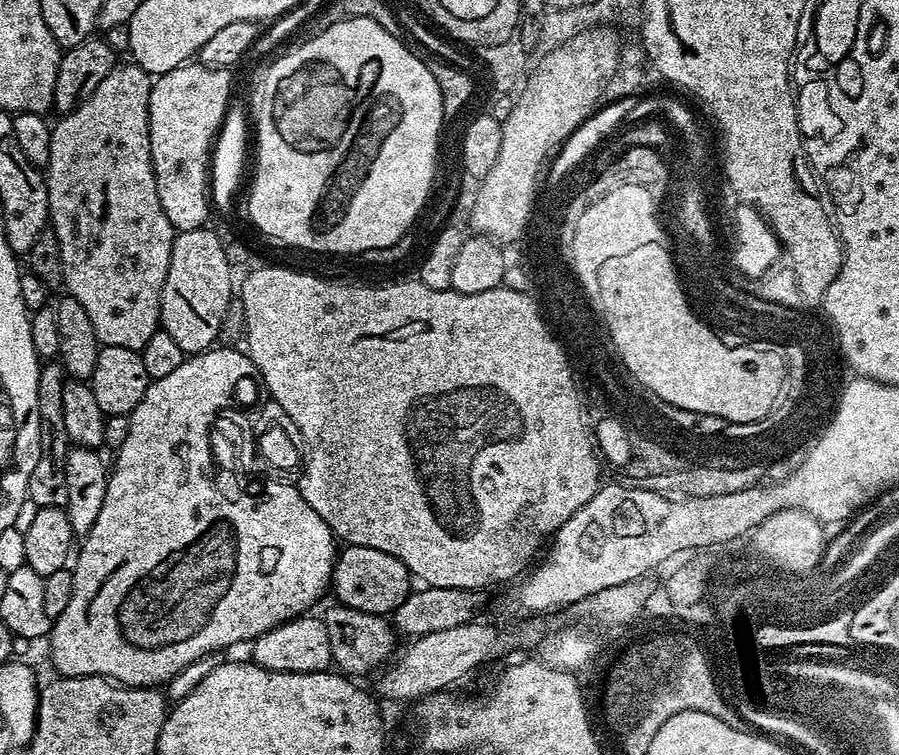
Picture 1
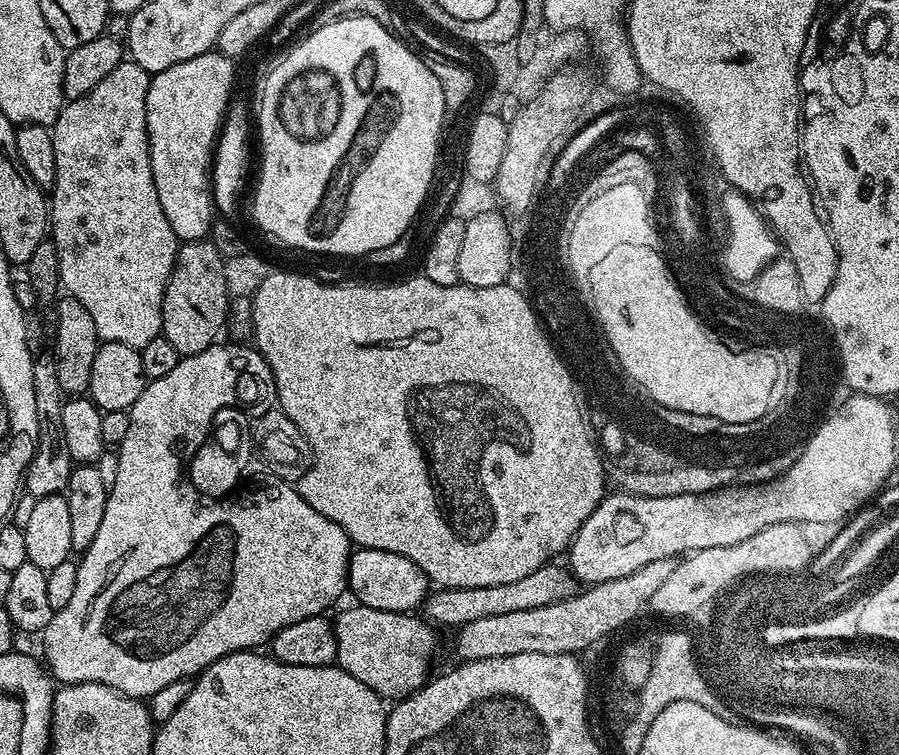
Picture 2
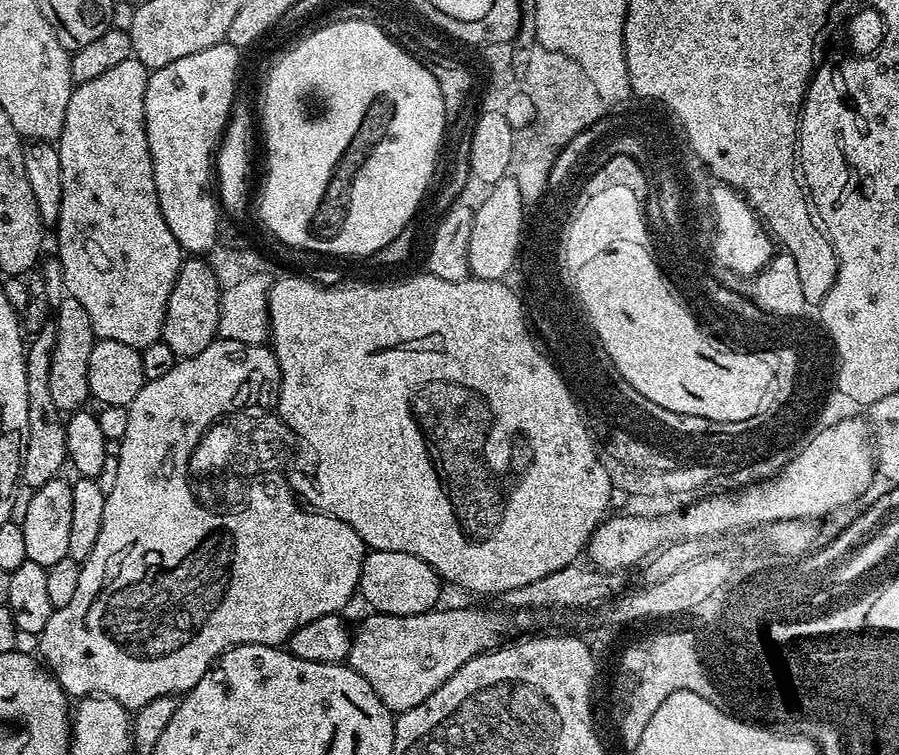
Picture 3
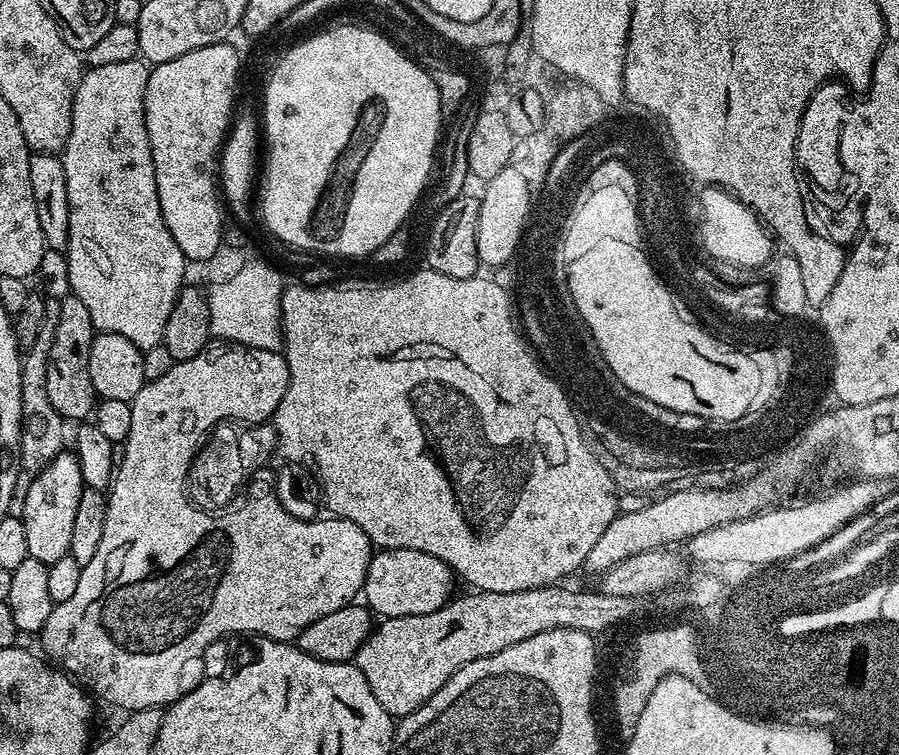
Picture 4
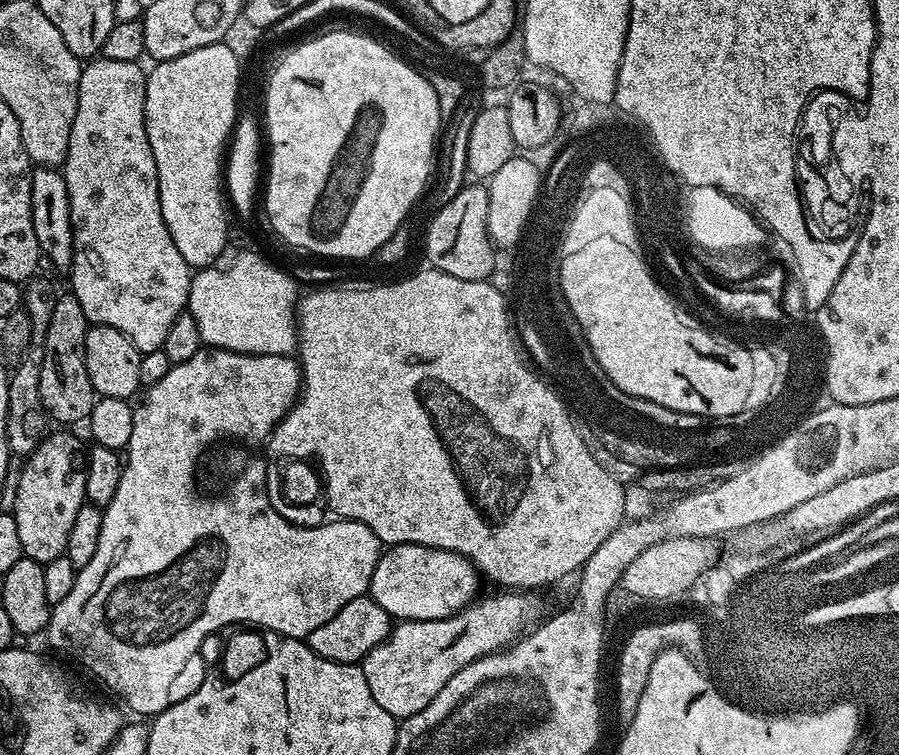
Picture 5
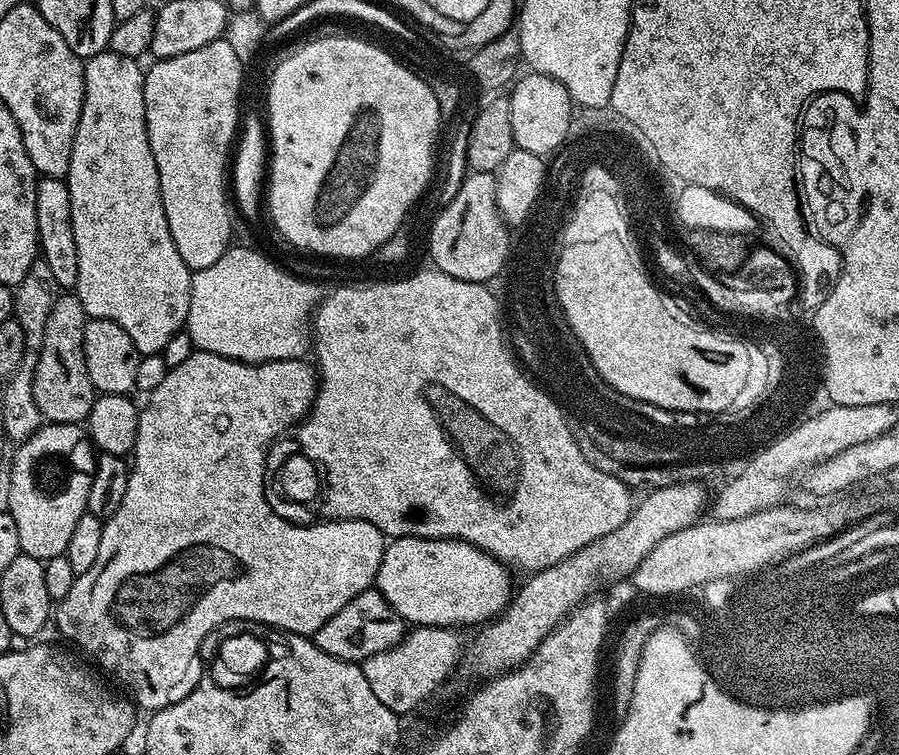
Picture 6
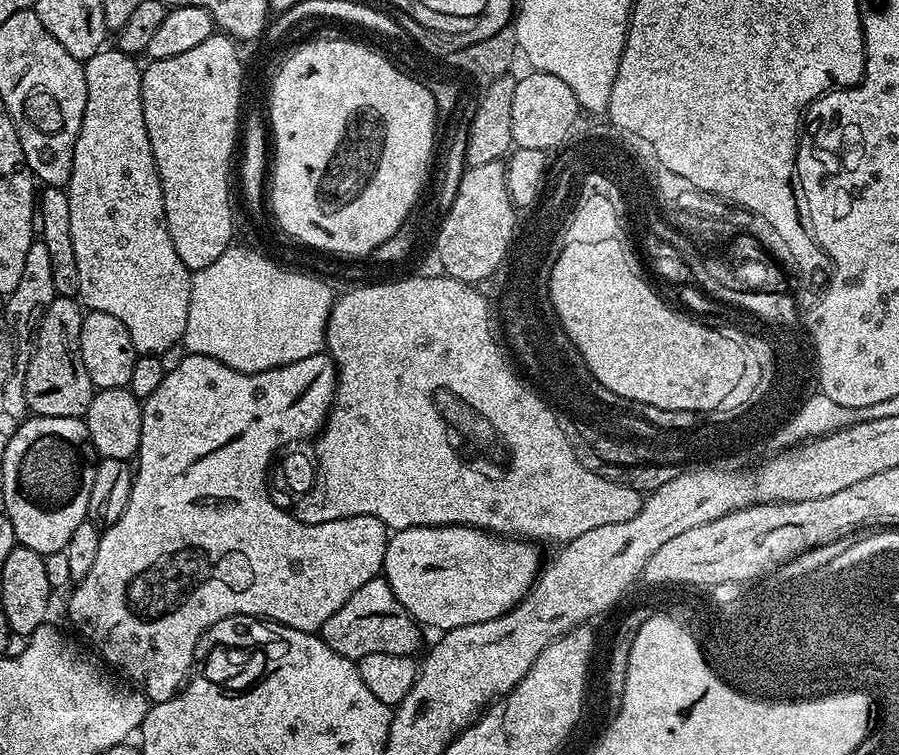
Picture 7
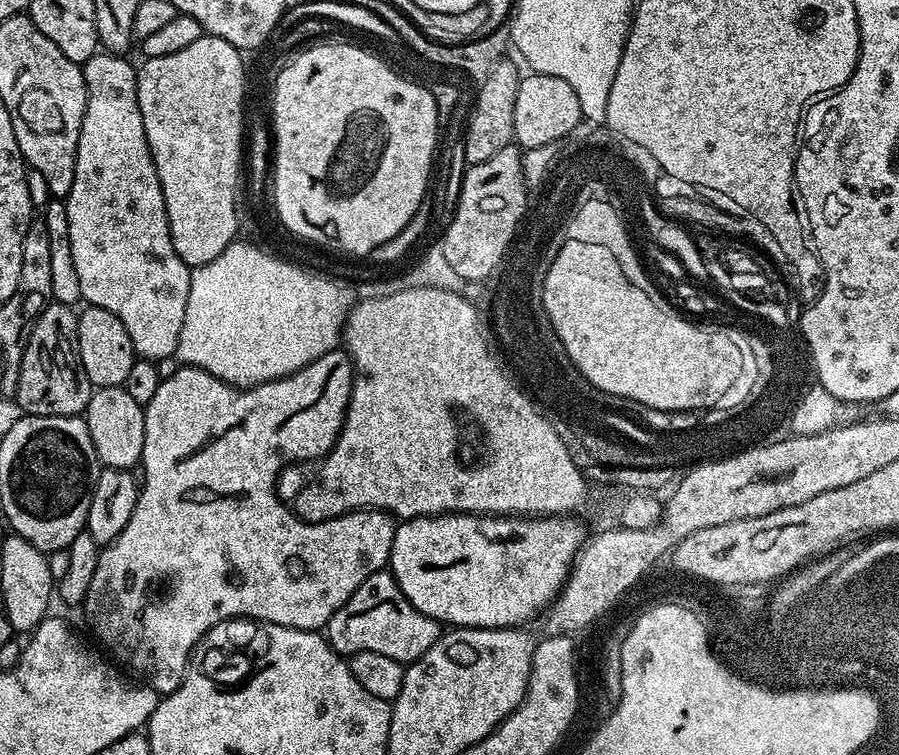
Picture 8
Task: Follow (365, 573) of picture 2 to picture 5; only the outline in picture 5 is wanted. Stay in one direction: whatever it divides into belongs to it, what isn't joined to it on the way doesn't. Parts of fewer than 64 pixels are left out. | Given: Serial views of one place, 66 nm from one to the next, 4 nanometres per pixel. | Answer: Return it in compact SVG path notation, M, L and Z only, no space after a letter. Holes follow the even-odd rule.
M397 544L389 547L374 566L370 595L397 621L441 620L477 599L476 580L476 567L465 556L421 544Z

